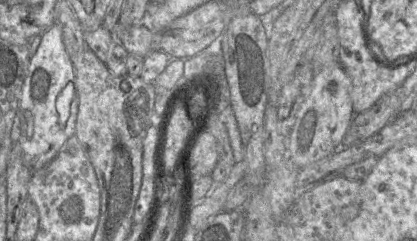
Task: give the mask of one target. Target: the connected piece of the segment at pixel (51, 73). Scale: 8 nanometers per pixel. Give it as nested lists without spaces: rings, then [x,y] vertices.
[[[55,23],[42,33],[38,49],[30,59],[28,74],[23,84],[19,103],[21,136],[18,143],[23,151],[26,166],[36,172],[49,164],[62,149],[66,141],[75,135],[79,99],[76,92],[66,123],[60,122],[56,109],[58,96],[68,83],[75,85],[75,69],[63,43],[61,26]]]

